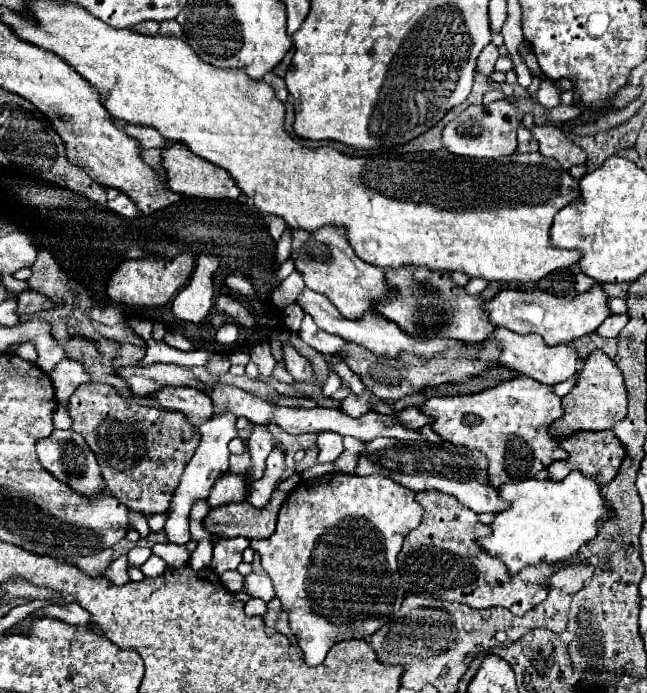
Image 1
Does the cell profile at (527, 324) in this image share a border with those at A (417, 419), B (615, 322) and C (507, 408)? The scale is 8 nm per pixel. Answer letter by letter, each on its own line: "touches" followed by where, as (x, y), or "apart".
A: apart
B: touches (603, 321)
C: apart

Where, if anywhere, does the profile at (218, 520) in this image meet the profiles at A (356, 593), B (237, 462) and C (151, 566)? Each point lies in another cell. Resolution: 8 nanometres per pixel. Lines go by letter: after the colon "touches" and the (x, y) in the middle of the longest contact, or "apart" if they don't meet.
A: touches (277, 515)
B: apart
C: apart

